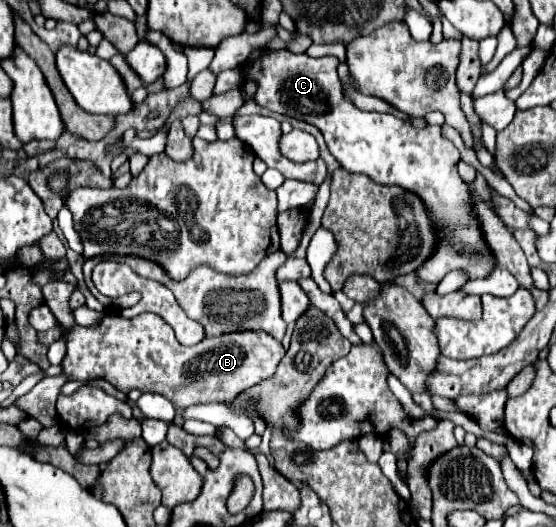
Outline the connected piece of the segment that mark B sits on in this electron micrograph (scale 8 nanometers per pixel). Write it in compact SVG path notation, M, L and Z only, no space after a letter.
M38 305L28 315L30 325L36 331L47 331L48 329L62 329L62 339L66 341L66 355L62 359L62 373L72 381L86 381L86 379L106 379L120 391L132 391L138 389L142 393L160 393L168 401L172 401L176 407L184 409L190 405L200 403L230 403L240 391L260 383L262 379L272 377L272 371L276 371L278 363L286 355L286 349L280 341L270 337L264 331L240 331L240 333L226 333L212 339L202 339L200 343L186 347L180 345L174 337L174 331L162 321L158 315L152 313L140 313L138 317L124 319L120 315L106 315L100 319L100 323L82 327L74 325L72 329L66 329L48 305Z

